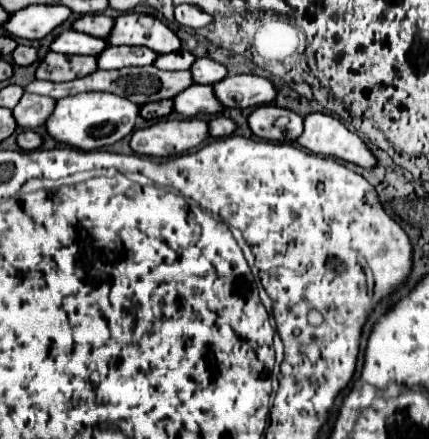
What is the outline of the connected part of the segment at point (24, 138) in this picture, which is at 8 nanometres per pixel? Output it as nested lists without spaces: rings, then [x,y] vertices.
[[[21,131],[17,137],[17,143],[21,149],[37,149],[43,143],[43,137],[35,131]]]

